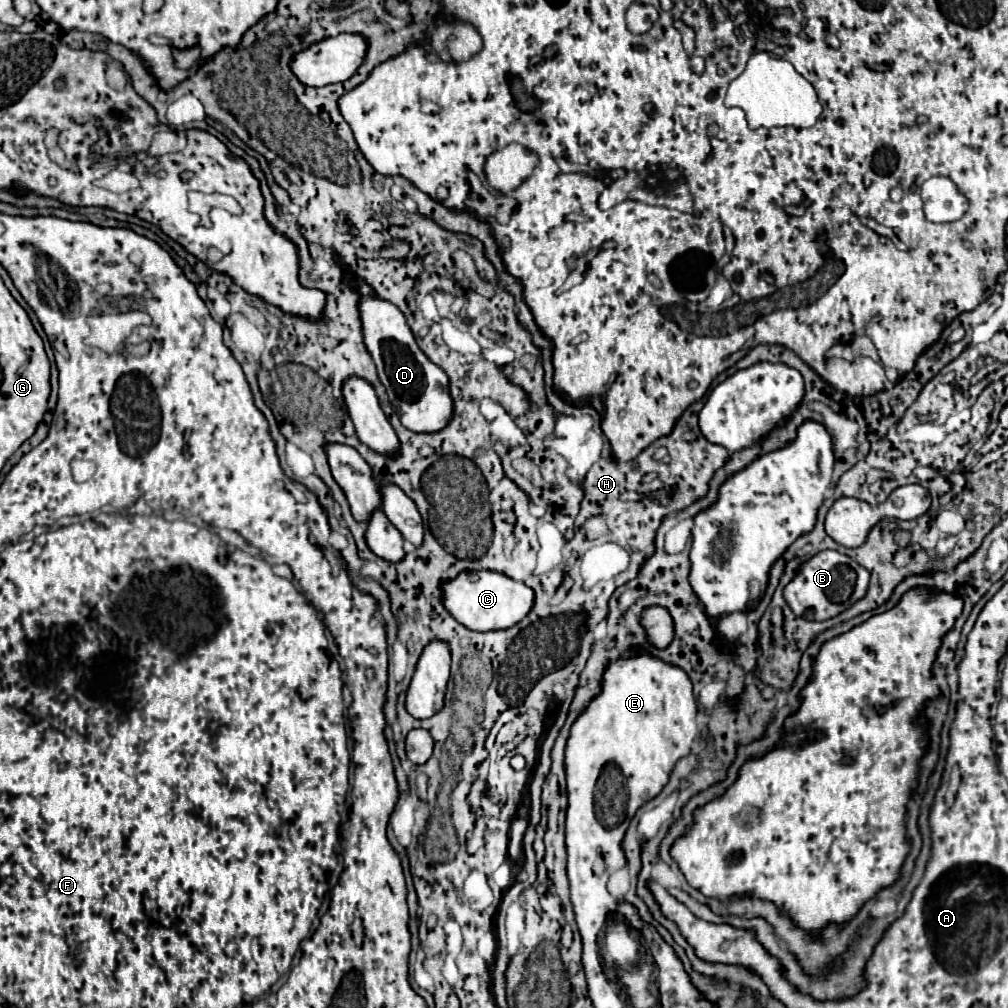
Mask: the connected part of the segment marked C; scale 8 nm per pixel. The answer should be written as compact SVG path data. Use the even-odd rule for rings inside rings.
M493 570L479 572L461 572L455 578L441 582L441 602L447 612L465 628L487 632L487 630L505 630L517 624L533 606L533 590L523 582L515 582L509 576Z

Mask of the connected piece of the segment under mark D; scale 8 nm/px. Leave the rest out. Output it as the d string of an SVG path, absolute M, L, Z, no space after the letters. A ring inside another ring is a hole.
M335 256L339 268L343 270L343 278L349 288L353 288L359 294L359 318L361 318L361 334L363 342L367 346L367 352L371 354L381 384L385 386L389 394L389 402L397 416L401 418L403 426L413 432L437 432L441 430L453 414L453 402L447 390L447 374L435 366L417 346L403 312L387 302L381 300L367 282L363 282L359 276L355 276L341 260Z

